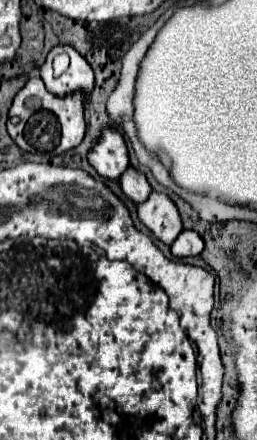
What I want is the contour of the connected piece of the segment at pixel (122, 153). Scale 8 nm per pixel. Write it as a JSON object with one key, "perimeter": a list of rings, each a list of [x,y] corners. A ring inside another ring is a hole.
{"perimeter":[[[106,126],[106,130],[100,132],[96,142],[92,144],[88,152],[88,162],[102,178],[118,180],[120,174],[130,166],[122,134],[116,128]]]}

